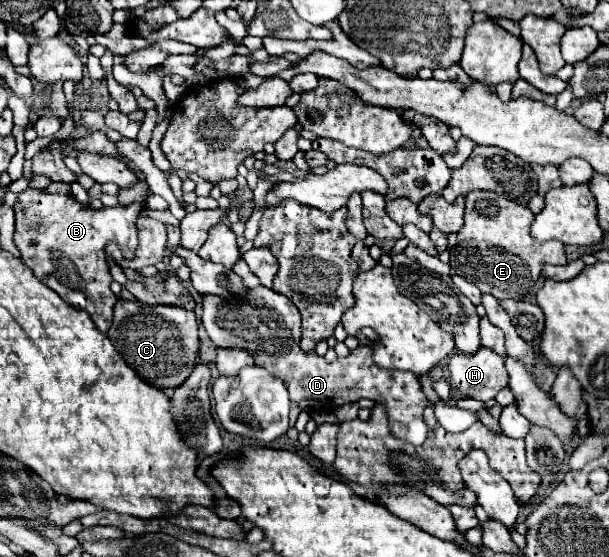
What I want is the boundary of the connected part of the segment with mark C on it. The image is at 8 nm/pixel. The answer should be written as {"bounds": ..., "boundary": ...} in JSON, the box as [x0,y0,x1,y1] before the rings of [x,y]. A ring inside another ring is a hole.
{"bounds":[107,299,199,389],"boundary":[[[119,299],[115,303],[113,325],[107,335],[111,343],[117,345],[115,349],[125,359],[125,363],[137,375],[141,375],[143,381],[159,389],[181,385],[197,365],[199,335],[193,311],[169,305],[149,307],[139,303],[137,299]]]}

